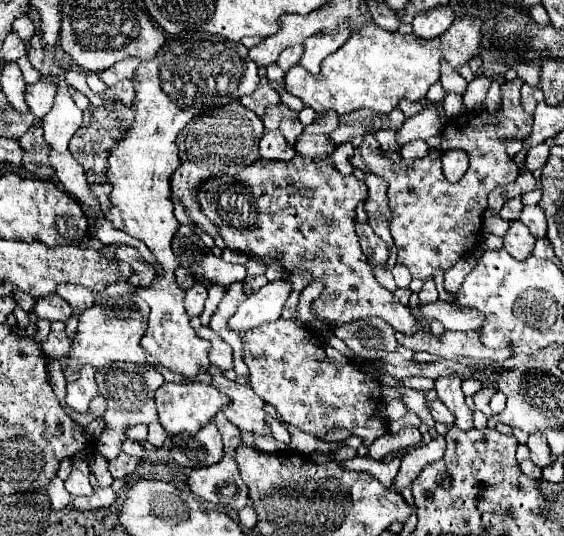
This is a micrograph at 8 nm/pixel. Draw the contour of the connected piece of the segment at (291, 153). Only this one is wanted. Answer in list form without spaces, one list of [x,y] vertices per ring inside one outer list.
[[[278,129],[264,133],[259,142],[258,150],[260,150],[261,158],[266,160],[288,161],[296,155],[294,148],[286,142]]]

